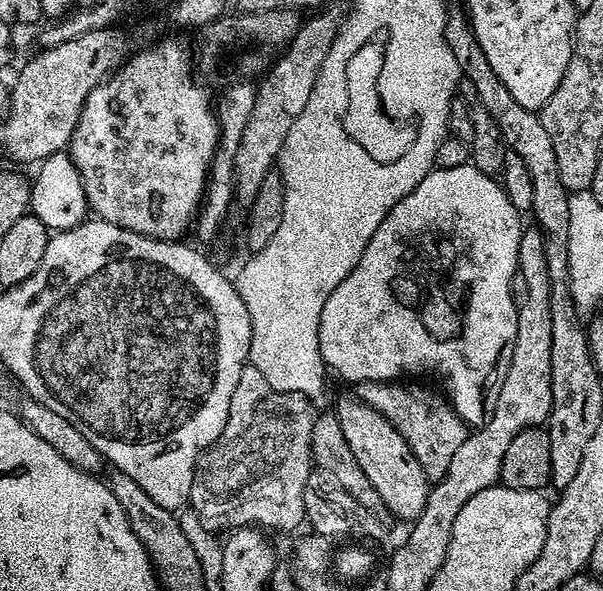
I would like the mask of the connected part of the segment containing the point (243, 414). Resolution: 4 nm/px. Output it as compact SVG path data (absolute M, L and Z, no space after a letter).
M246 363L245 369L239 374L239 382L235 386L235 394L231 394L231 406L227 414L227 422L223 426L223 434L219 434L219 438L215 438L213 445L202 452L200 458L197 459L195 474L191 478L191 494L187 504L192 512L199 514L199 522L203 522L203 526L207 526L207 530L221 534L226 530L235 528L260 526L265 530L275 528L279 532L293 532L300 524L304 525L306 523L305 507L303 506L303 486L307 486L307 478L311 471L309 446L311 444L311 430L313 426L310 417L307 418L300 412L300 403L302 404L300 399L290 398L286 393L267 386L267 378L263 378L263 374L259 374L259 370L255 370L253 364Z

